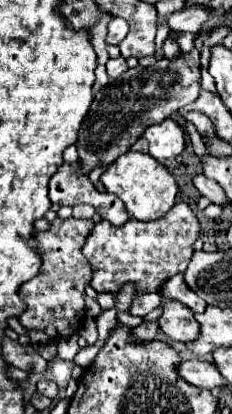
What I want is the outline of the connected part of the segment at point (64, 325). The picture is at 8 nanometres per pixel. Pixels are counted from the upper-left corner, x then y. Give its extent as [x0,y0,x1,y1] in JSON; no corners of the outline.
[20,217,94,339]

